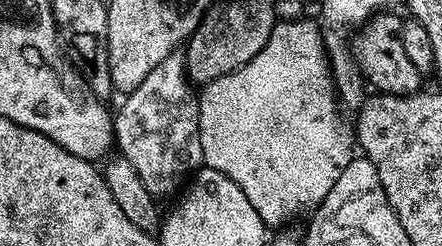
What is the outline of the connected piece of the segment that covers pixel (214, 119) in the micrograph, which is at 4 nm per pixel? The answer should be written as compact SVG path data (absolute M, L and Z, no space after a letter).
M310 20L275 23L268 42L264 42L256 58L201 89L198 121L202 163L232 178L232 182L244 190L248 202L252 202L267 229L278 230L274 228L288 223L297 212L317 208L328 190L336 186L336 178L340 178L342 168L348 166L352 159L350 147L355 147L356 140L351 125L349 128L338 117L337 107L321 27Z

